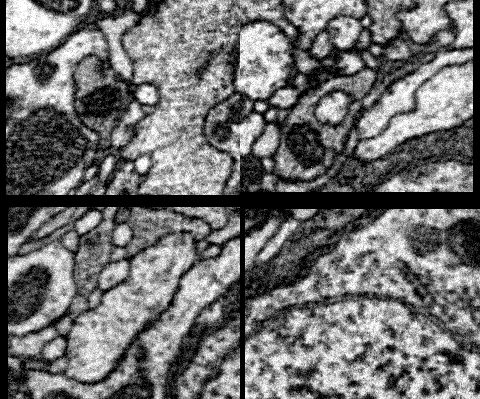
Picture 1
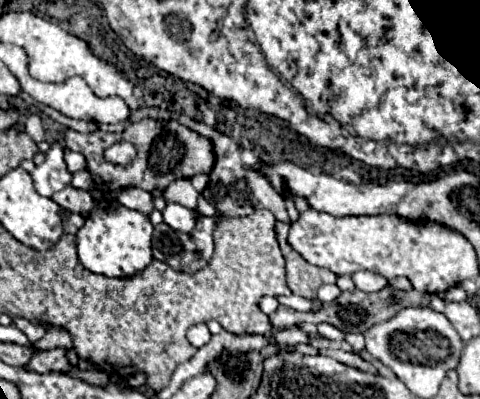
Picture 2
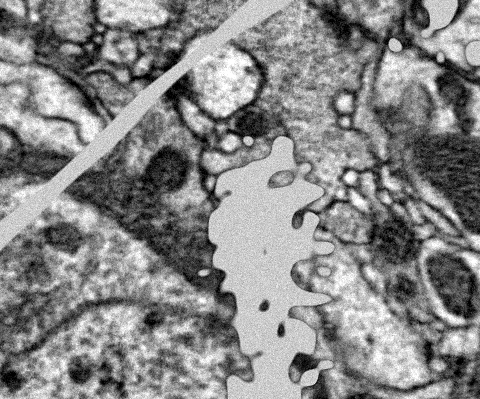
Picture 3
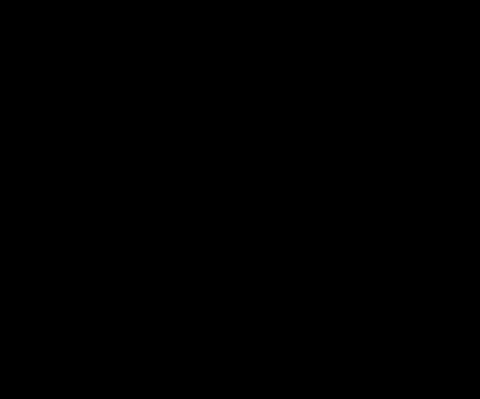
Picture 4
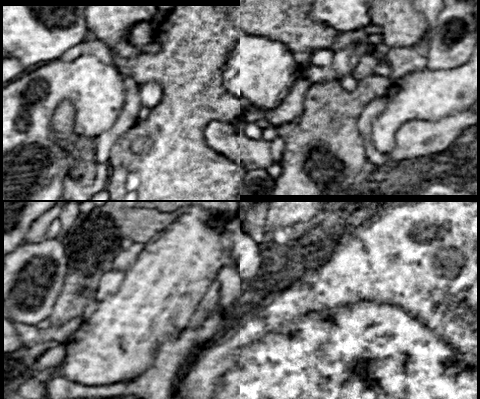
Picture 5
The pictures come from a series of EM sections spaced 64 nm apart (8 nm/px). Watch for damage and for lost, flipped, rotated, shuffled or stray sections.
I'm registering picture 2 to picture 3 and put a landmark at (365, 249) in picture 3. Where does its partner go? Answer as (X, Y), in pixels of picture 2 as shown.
(344, 284)

